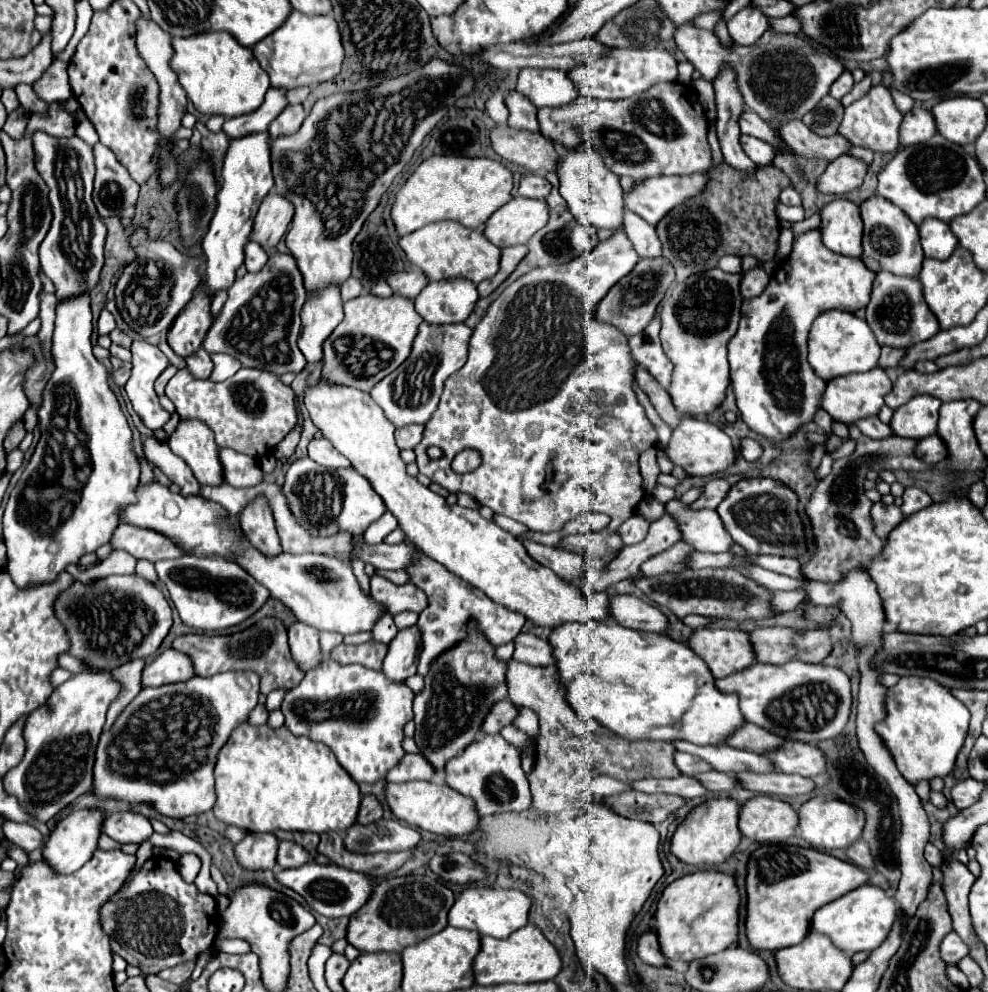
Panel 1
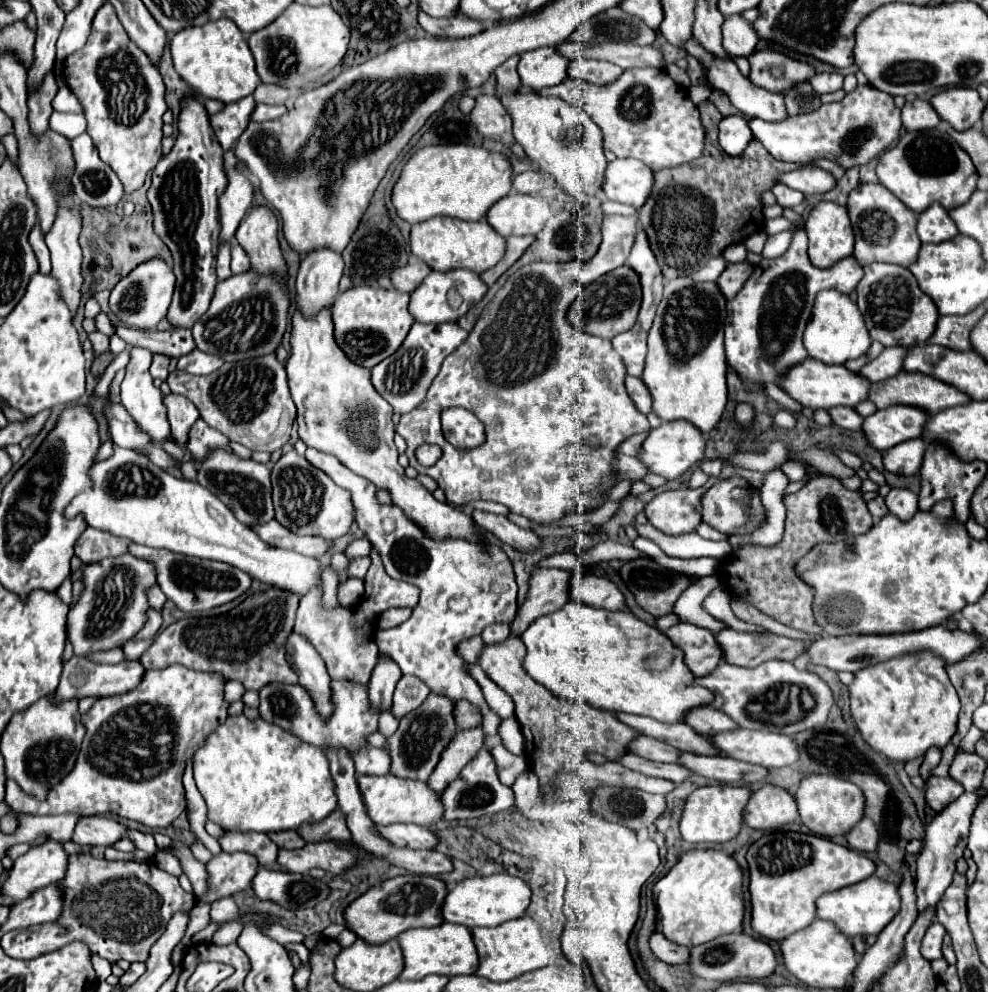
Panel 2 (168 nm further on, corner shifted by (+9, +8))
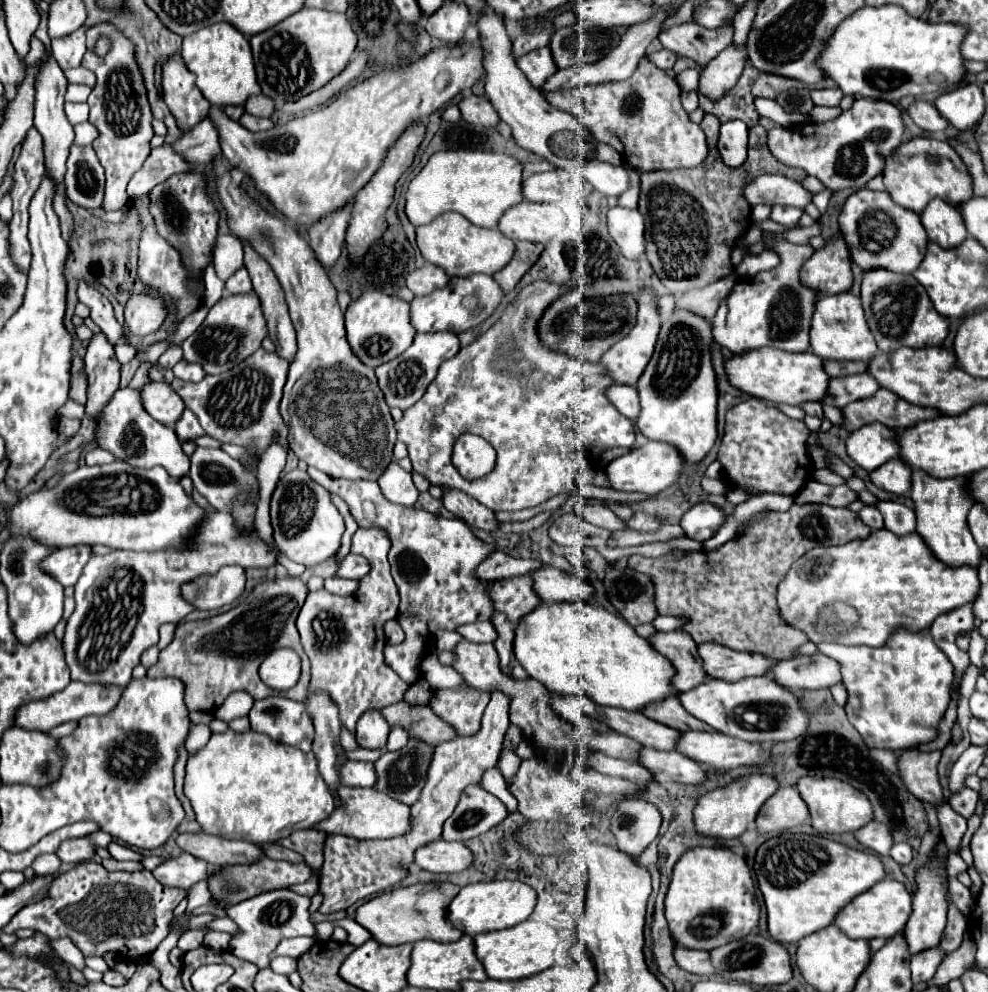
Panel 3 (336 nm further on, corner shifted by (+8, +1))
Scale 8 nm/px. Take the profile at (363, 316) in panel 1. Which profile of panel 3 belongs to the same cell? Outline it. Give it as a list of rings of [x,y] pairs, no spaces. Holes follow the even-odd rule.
[[[375,291],[363,293],[357,301],[349,305],[349,309],[345,311],[345,327],[347,327],[347,341],[353,353],[367,367],[373,369],[399,357],[413,343],[413,337],[417,333],[409,323],[409,303],[399,297],[391,297]]]

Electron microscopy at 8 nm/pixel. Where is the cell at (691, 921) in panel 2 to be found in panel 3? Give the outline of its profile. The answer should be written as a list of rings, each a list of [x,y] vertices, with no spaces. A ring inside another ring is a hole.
[[[693,847],[681,855],[681,859],[673,867],[673,879],[665,897],[665,917],[669,929],[677,941],[687,949],[703,949],[711,951],[721,945],[727,945],[733,939],[743,939],[749,935],[759,923],[761,907],[755,899],[755,885],[751,879],[751,871],[745,859],[733,853],[727,847]]]

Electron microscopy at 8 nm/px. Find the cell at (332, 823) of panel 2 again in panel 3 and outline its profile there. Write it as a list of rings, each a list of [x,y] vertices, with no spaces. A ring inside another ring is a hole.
[[[307,829],[307,831],[295,831],[295,833],[291,833],[291,837],[285,837],[277,843],[281,847],[301,853],[305,857],[307,867],[311,867],[315,871],[315,869],[321,869],[321,865],[323,865],[323,837],[327,837],[327,835],[315,833],[315,829]]]

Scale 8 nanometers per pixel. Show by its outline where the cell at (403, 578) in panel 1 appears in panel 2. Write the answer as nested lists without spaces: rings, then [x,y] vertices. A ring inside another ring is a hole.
[[[370,556],[354,558],[354,560],[350,562],[350,570],[348,570],[348,574],[350,574],[350,576],[364,578],[364,576],[366,576],[366,572],[368,572],[368,568],[370,568]]]

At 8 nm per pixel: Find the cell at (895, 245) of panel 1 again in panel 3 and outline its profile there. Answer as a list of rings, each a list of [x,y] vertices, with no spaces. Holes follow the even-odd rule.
[[[861,189],[849,195],[839,215],[839,227],[849,247],[851,259],[863,271],[891,269],[895,273],[913,273],[927,251],[927,233],[919,215],[897,205],[887,191]]]

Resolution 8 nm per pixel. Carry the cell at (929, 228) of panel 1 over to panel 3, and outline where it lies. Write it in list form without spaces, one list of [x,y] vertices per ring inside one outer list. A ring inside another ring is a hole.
[[[933,199],[921,213],[921,223],[931,241],[939,243],[943,249],[951,249],[965,241],[967,229],[959,207],[945,203],[943,199]]]

